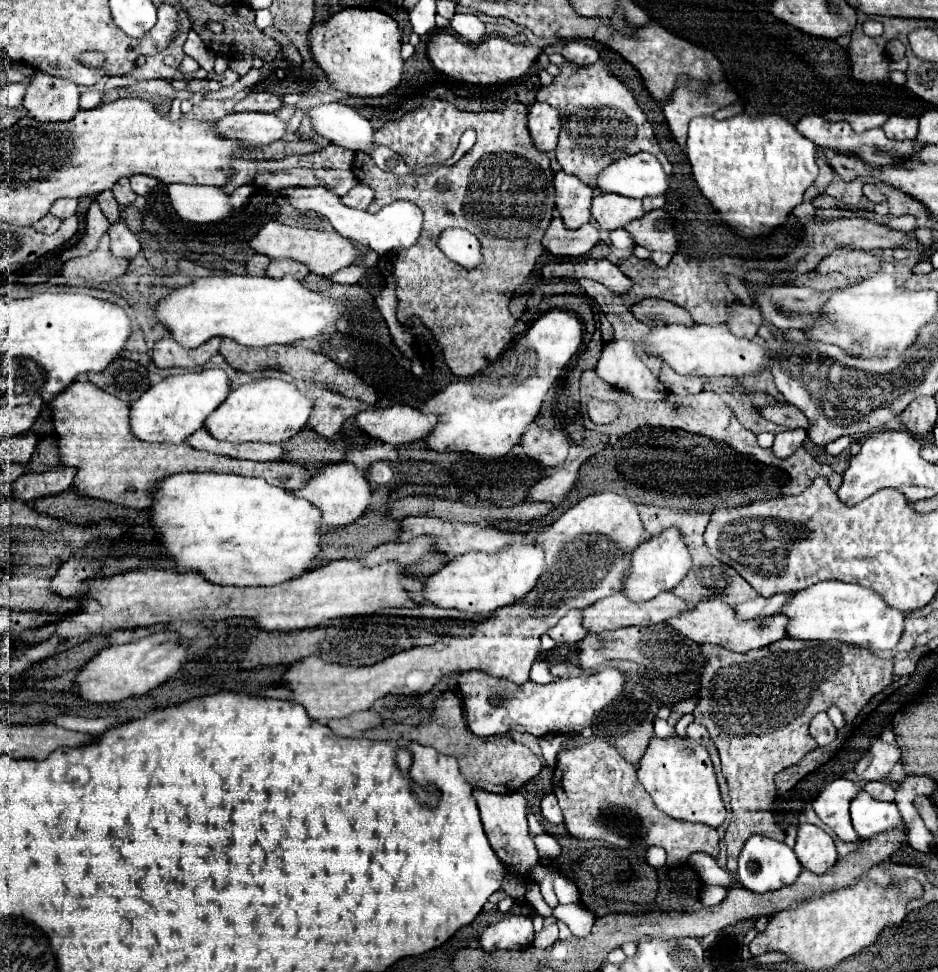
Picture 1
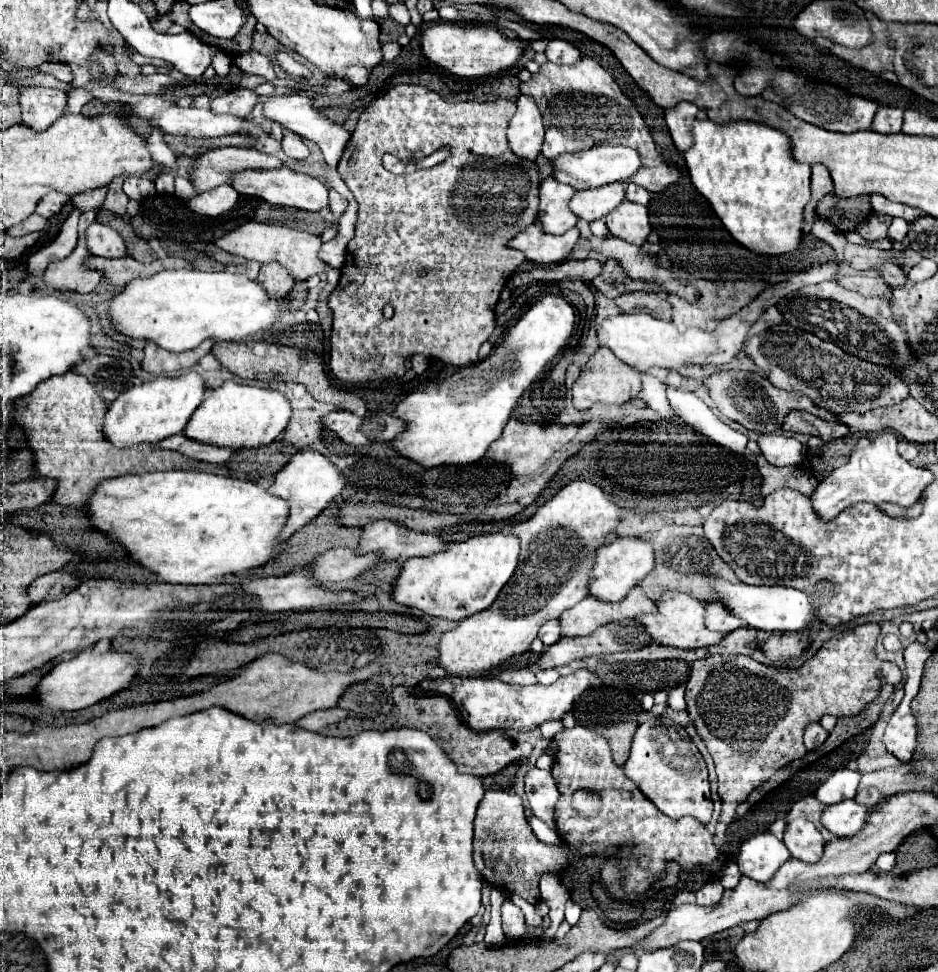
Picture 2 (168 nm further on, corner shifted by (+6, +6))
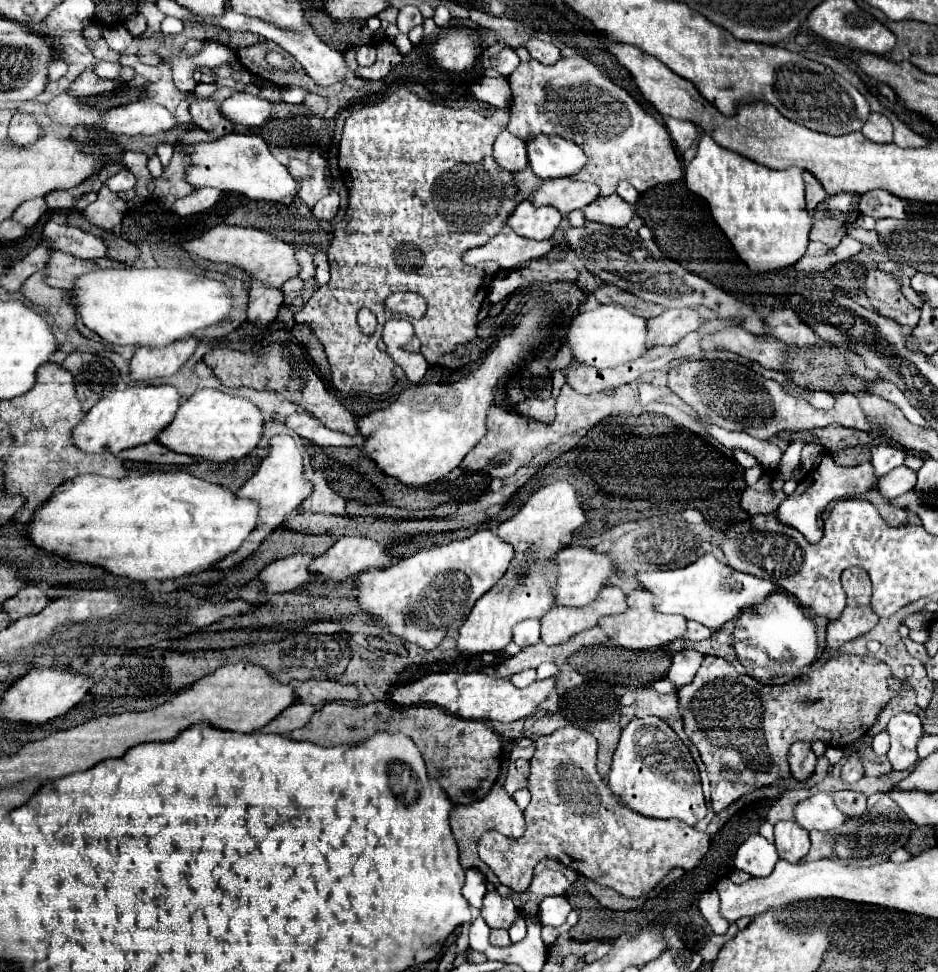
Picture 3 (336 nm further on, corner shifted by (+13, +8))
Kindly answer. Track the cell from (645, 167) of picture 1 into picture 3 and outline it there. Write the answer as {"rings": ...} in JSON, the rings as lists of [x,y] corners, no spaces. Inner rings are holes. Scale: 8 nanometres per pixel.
{"rings":[[[537,136],[527,140],[529,166],[541,180],[571,178],[587,166],[587,154],[561,136]]]}

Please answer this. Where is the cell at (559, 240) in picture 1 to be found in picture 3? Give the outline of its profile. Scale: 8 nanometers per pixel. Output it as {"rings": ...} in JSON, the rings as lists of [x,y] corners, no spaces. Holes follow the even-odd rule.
{"rings":[[[505,226],[493,240],[489,240],[481,248],[473,248],[465,252],[463,262],[465,264],[479,264],[485,260],[499,262],[501,268],[519,268],[523,264],[529,264],[531,260],[539,260],[547,256],[553,248],[553,240],[529,240],[523,236],[517,236],[511,226]]]}

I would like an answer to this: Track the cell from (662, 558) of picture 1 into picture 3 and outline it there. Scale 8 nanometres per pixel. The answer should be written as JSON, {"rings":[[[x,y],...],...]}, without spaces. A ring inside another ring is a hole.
{"rings":[[[565,548],[563,552],[557,552],[555,562],[559,564],[559,582],[555,588],[555,600],[561,606],[587,606],[595,596],[599,596],[601,588],[607,586],[607,578],[617,570],[617,564],[609,554],[595,552],[591,548]]]}

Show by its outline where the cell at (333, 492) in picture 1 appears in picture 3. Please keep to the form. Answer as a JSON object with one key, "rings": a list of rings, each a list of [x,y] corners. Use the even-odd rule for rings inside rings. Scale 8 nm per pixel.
{"rings":[[[279,434],[279,436],[273,436],[271,438],[271,444],[269,444],[269,454],[263,458],[259,470],[243,484],[243,488],[237,492],[237,496],[241,498],[253,498],[259,502],[261,510],[259,510],[259,522],[257,522],[257,528],[251,532],[251,536],[243,542],[243,546],[239,548],[239,552],[233,552],[229,556],[225,556],[217,568],[225,570],[225,568],[233,568],[235,564],[239,564],[241,560],[245,560],[247,556],[251,556],[259,544],[273,532],[277,530],[289,514],[293,514],[295,510],[299,510],[299,506],[303,504],[303,500],[313,492],[313,482],[305,478],[303,474],[303,452],[301,448],[297,446],[295,438],[293,436],[287,436],[287,434]]]}

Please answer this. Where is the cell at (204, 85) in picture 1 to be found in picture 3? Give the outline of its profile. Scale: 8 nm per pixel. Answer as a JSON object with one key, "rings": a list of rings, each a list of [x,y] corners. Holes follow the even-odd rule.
{"rings":[[[87,68],[75,78],[75,82],[69,86],[67,92],[73,96],[79,96],[79,98],[87,98],[87,96],[99,96],[105,92],[113,92],[121,86],[123,84],[119,80],[103,80],[91,68]]]}

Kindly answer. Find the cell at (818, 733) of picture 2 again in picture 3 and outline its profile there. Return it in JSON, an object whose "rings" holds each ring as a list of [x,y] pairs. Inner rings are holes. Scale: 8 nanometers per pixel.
{"rings":[[[795,742],[789,750],[789,764],[791,764],[791,774],[797,780],[805,780],[811,776],[813,768],[815,768],[815,754],[809,742]]]}

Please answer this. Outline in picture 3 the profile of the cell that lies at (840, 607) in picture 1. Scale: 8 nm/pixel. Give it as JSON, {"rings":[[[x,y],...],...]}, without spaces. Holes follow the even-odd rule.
{"rings":[[[711,554],[701,556],[697,562],[679,568],[679,570],[659,570],[659,572],[641,572],[637,580],[657,596],[657,610],[665,614],[681,614],[687,620],[701,622],[703,626],[717,630],[725,622],[733,620],[741,610],[757,608],[763,604],[763,596],[771,596],[779,588],[767,580],[735,572],[727,564],[715,560]]]}

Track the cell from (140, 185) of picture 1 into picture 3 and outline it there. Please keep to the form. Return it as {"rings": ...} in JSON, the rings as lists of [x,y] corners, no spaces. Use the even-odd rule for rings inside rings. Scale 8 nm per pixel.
{"rings":[[[121,170],[119,174],[115,174],[113,178],[107,180],[107,186],[109,186],[113,192],[131,190],[131,188],[135,188],[135,176],[133,176],[129,170]]]}

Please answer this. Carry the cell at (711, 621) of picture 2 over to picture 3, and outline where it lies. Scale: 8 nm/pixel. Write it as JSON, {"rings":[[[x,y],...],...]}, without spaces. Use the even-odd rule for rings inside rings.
{"rings":[[[687,622],[685,638],[689,638],[689,640],[707,640],[711,636],[713,636],[711,628],[707,628],[707,626],[699,624],[699,622]]]}

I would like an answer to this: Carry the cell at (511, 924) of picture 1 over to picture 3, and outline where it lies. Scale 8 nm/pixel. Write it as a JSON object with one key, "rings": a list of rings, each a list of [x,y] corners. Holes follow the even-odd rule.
{"rings":[[[489,892],[485,896],[481,916],[489,924],[489,928],[511,928],[511,924],[519,916],[519,910],[509,898],[501,896],[499,892]]]}

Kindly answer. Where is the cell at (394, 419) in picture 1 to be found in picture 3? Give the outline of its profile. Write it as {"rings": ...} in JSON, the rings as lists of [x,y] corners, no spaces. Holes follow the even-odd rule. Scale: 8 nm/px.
{"rings":[[[299,412],[293,414],[285,420],[285,424],[299,436],[311,440],[317,446],[363,446],[367,436],[363,434],[345,434],[345,432],[335,432],[329,430],[321,420],[315,420],[309,412]]]}

